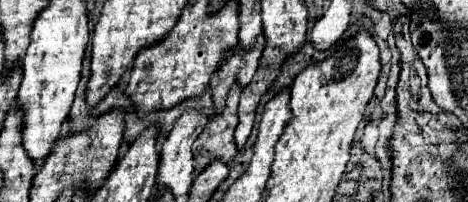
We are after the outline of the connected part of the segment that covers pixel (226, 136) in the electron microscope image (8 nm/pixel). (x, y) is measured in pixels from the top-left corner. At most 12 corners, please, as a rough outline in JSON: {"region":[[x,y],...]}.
{"region":[[234,82],[226,106],[210,116],[192,146],[196,174],[236,156],[240,86]]}

